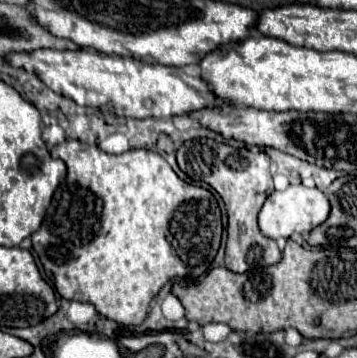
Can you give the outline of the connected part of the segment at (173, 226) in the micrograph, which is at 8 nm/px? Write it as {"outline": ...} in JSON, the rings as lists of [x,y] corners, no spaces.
{"outline":[[[54,121],[51,126],[43,124],[42,138],[51,156],[67,164],[67,178],[55,190],[47,216],[41,228],[31,234],[31,242],[47,278],[53,278],[55,290],[65,300],[93,304],[101,316],[117,324],[139,326],[151,300],[171,278],[199,278],[209,270],[223,230],[219,204],[209,190],[183,182],[157,152],[131,148],[123,134],[111,134],[97,148],[93,143],[67,138]]]}

